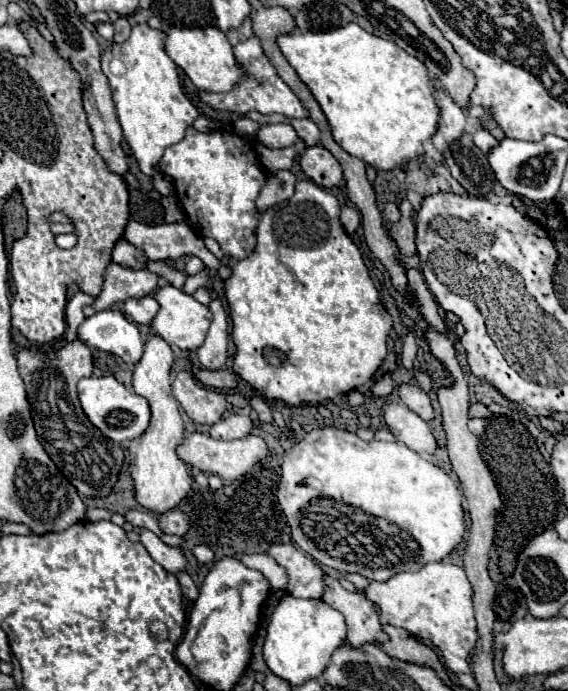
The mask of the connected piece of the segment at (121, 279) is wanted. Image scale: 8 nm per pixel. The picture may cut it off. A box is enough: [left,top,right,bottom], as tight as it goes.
[83,264,157,316]

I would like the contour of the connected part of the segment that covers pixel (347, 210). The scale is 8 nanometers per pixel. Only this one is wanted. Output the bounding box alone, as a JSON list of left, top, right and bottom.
[341,206,361,234]

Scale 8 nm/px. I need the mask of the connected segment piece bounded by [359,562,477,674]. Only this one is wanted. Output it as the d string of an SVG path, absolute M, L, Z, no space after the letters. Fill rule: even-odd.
M447 562L425 564L419 572L399 572L385 582L369 582L365 590L359 590L379 608L381 624L391 624L411 632L419 640L433 642L445 656L449 668L465 668L471 672L469 656L477 642L471 584L461 566Z

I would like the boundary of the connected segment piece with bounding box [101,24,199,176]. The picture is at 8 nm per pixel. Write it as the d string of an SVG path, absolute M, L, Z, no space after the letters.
M137 24L133 26L127 42L107 46L101 56L103 74L111 86L123 138L127 140L145 176L157 174L157 164L163 156L163 150L171 144L177 144L185 136L187 126L191 126L199 116L197 108L181 88L177 64L161 48L163 36L165 34L161 30L153 30L147 24Z

